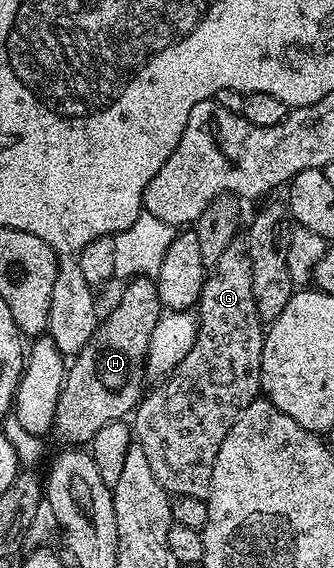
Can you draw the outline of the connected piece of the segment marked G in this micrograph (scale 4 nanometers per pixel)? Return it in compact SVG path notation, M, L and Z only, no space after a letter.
M234 240L206 273L201 301L195 313L197 339L191 352L183 356L172 374L160 384L154 385L157 387L153 391L150 389L142 397L132 415L131 423L133 422L133 430L137 433L136 445L143 448L155 480L159 480L159 484L170 496L208 499L215 456L219 456L219 448L227 432L231 432L231 424L235 424L239 412L243 412L243 408L247 408L247 404L254 402L262 393L261 357L265 330L255 308L251 256L244 241Z

